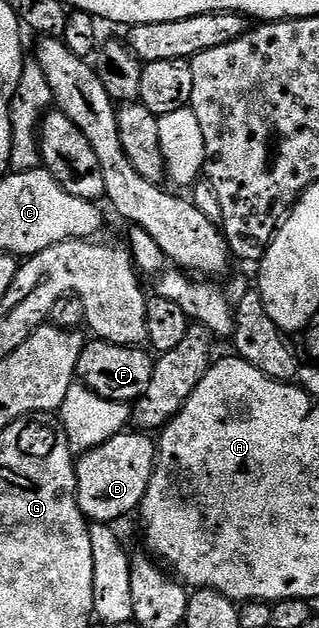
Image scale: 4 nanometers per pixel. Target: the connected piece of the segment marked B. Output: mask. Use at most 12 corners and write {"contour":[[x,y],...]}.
{"contour":[[124,432],[75,464],[88,523],[134,515],[157,442]]}

